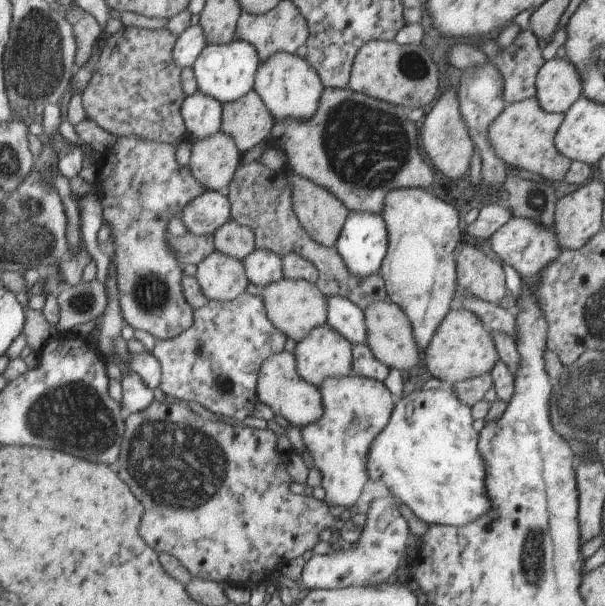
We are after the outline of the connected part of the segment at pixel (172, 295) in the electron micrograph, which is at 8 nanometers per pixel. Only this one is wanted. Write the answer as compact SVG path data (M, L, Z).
M123 136L107 151L98 164L97 191L102 198L104 223L110 226L114 242L112 263L116 267L119 303L124 319L134 329L147 331L155 339L170 340L186 332L194 324L194 307L187 301L183 280L183 265L169 247L167 225L169 219L179 215L208 189L192 173L189 166L178 160L177 145L144 140L139 136Z

